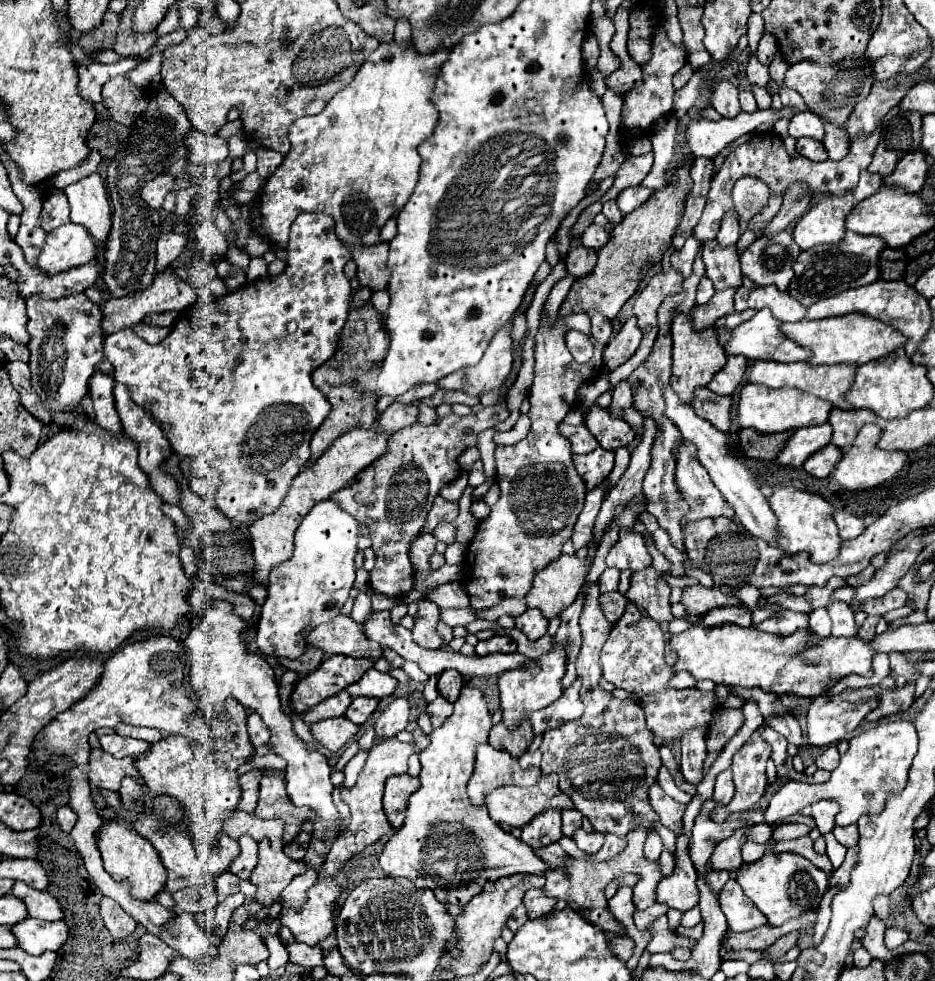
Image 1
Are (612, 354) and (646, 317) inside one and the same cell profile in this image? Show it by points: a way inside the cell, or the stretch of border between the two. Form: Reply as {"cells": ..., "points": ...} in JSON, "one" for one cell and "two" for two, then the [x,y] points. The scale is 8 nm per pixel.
{"cells":"two","points":[[608,371],[616,370],[619,366],[622,366],[633,356],[641,343],[642,332],[638,329],[637,318],[633,315]]}

